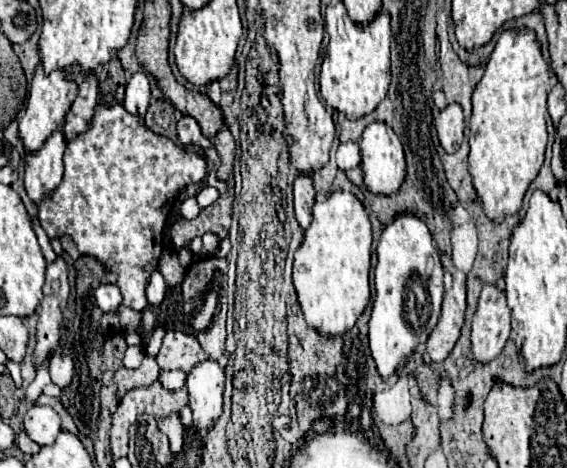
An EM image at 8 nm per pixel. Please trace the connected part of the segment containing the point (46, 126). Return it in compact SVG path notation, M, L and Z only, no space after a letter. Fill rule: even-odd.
M41 64L37 66L35 78L33 78L31 90L29 90L27 110L25 110L25 116L19 120L19 132L17 132L27 154L35 154L35 150L41 150L43 142L47 142L47 138L55 130L61 130L61 126L65 122L65 114L71 108L71 102L75 100L75 96L77 96L77 84L69 82L63 70L55 70L49 76L45 76L41 70Z

